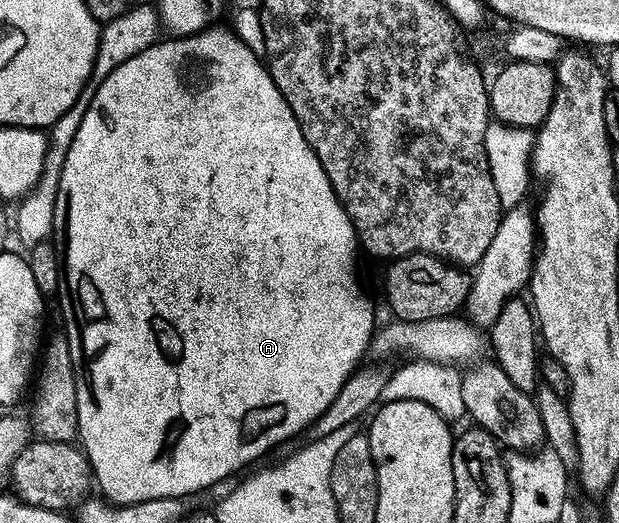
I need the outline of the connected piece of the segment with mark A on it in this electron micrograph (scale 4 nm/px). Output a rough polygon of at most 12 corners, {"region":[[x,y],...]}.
{"region":[[231,27],[105,79],[54,206],[111,503],[307,430],[356,225]]}

